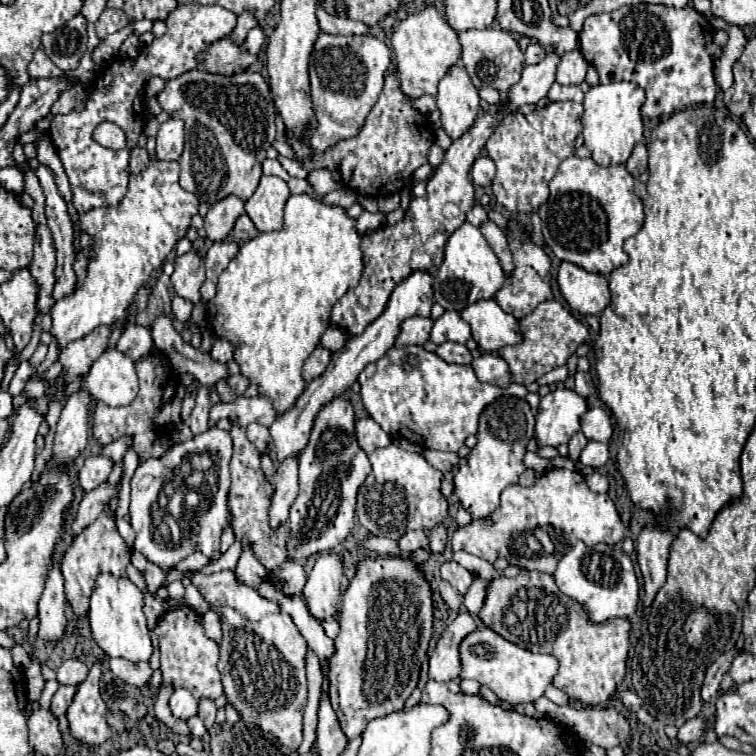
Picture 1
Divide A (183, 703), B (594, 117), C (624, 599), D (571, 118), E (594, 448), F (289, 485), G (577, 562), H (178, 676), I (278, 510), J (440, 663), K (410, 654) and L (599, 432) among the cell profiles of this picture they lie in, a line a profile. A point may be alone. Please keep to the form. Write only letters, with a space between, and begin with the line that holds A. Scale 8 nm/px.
A
B
C G
D
E
F I
H
J
K
L

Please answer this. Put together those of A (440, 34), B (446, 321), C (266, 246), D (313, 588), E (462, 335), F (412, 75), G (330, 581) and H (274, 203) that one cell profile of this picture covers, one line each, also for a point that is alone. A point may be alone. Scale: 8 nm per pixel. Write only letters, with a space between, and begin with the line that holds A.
A F
B E
C
D G
H

